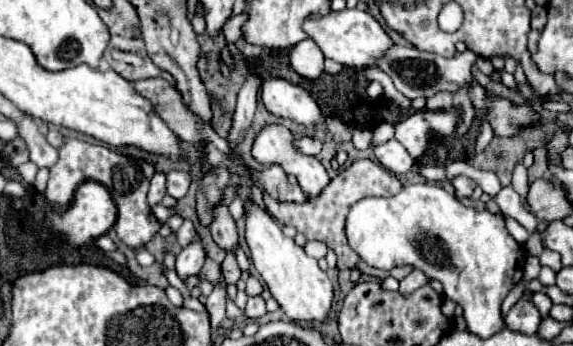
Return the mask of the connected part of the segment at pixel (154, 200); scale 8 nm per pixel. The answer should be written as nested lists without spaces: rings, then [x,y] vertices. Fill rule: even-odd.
[[[156,172],[156,174],[152,176],[152,180],[150,180],[148,204],[150,204],[150,206],[158,204],[158,202],[164,198],[164,194],[166,194],[166,176],[160,174],[160,172]]]

